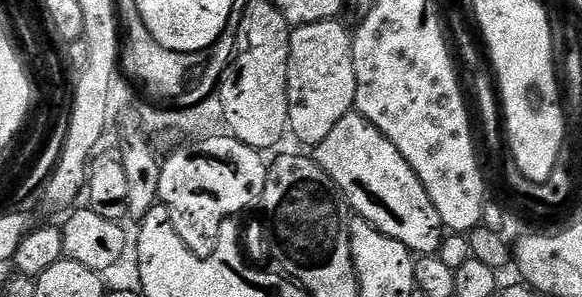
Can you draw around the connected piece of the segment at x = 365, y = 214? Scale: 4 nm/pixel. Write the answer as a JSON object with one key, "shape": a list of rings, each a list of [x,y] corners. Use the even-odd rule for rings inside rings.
{"shape":[[[351,113],[340,117],[332,133],[313,148],[312,158],[344,196],[355,216],[367,219],[373,227],[403,243],[415,256],[441,252],[444,228],[436,205],[432,205],[424,185],[408,161],[404,161],[400,149],[363,115]]]}

